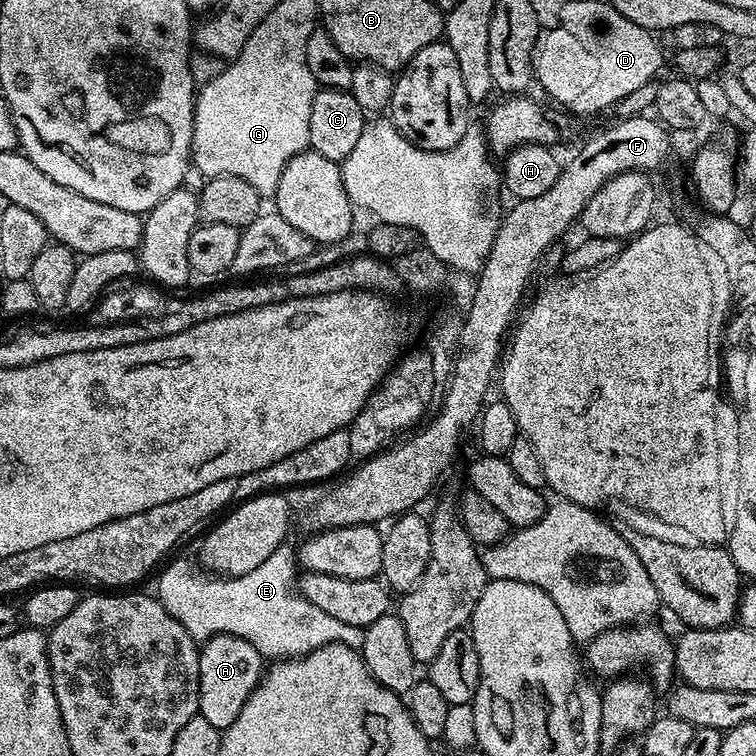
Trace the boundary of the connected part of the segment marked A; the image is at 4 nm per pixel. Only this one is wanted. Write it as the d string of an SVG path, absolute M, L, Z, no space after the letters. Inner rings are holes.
M216 635L205 641L199 656L199 715L221 732L229 728L259 684L264 673L262 663L261 653L236 635Z

